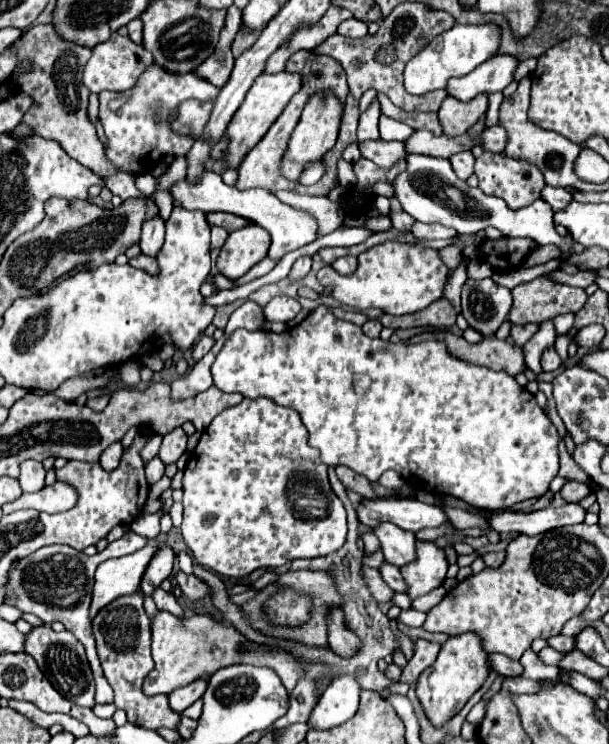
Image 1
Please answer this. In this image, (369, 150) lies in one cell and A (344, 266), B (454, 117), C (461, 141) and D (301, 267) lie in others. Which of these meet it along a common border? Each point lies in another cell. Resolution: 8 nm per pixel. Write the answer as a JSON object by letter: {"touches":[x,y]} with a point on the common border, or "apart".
{"A":"apart","B":"apart","C":{"touches":[406,149]},"D":"apart"}

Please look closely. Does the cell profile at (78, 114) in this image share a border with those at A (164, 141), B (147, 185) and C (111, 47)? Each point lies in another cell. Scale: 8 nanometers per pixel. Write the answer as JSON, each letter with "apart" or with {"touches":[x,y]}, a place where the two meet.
{"A":{"touches":[114,166]},"B":{"touches":[137,187]},"C":{"touches":[82,72]}}

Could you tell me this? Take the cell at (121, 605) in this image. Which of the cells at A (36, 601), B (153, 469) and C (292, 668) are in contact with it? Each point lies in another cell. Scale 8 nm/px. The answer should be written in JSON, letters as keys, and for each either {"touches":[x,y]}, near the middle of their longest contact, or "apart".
{"A":{"touches":[100,662]},"B":"apart","C":{"touches":[153,666]}}

